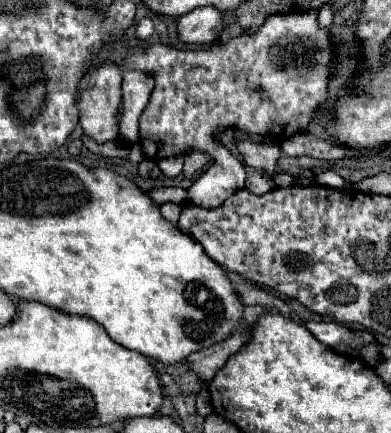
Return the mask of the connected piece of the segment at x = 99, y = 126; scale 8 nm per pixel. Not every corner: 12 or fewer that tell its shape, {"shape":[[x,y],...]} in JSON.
{"shape":[[105,62],[87,76],[79,102],[83,132],[119,136],[123,74]]}

